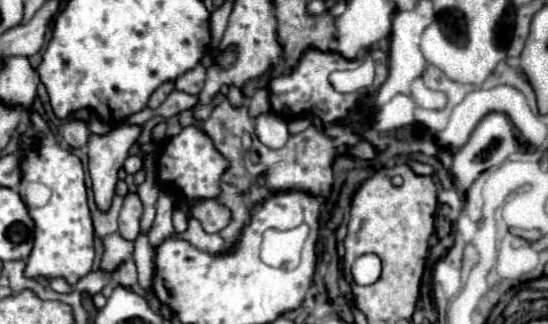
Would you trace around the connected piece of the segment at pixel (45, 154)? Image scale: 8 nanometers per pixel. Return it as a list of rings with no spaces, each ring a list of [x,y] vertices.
[[[38,113],[32,115],[32,123],[38,131],[38,149],[28,149],[24,153],[24,181],[38,181],[48,187],[50,199],[40,207],[28,207],[30,217],[36,223],[36,237],[34,251],[30,253],[30,259],[26,259],[26,275],[48,279],[64,277],[70,285],[76,285],[82,275],[90,273],[94,261],[94,227],[84,187],[84,169],[76,155],[60,147]]]

